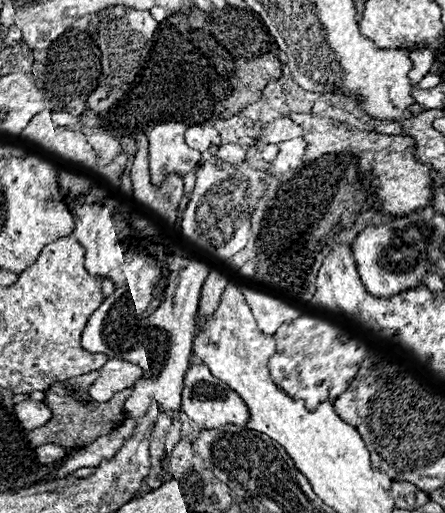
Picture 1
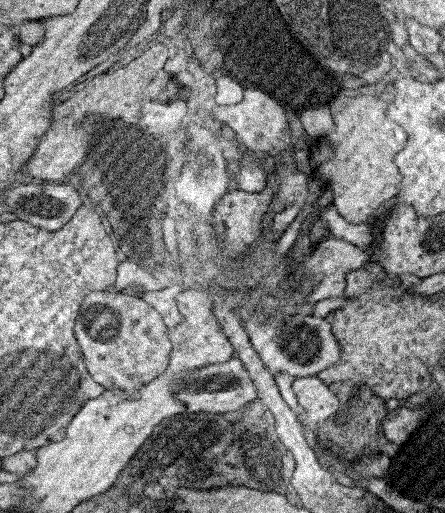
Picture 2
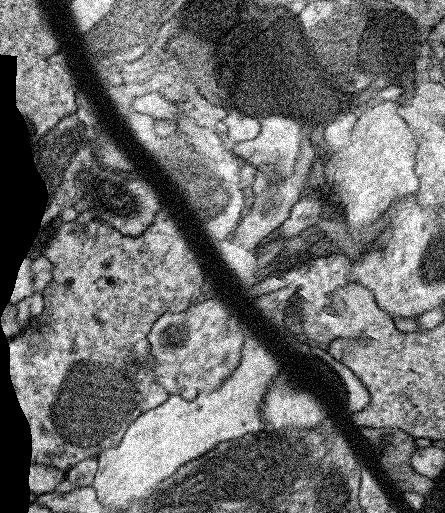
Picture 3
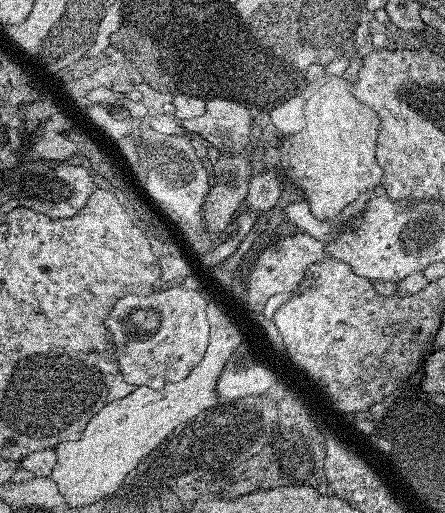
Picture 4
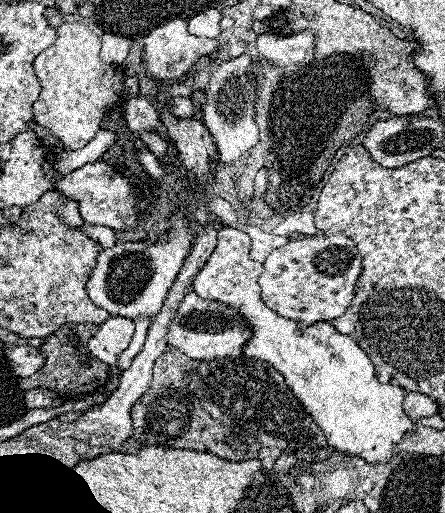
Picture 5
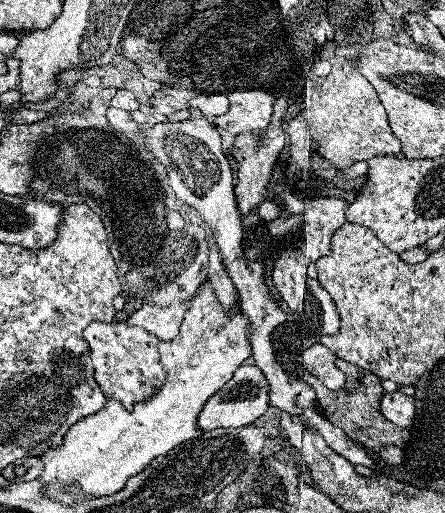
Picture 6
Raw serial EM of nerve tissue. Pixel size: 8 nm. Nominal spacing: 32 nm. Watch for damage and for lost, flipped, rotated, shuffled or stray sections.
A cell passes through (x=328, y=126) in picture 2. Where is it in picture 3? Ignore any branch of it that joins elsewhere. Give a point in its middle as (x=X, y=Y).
(x=338, y=132)

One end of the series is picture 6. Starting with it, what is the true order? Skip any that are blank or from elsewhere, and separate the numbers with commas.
6, 1, 3, 4, 5, 2

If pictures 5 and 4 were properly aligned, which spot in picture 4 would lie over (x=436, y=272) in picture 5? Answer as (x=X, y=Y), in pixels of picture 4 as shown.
(x=16, y=339)

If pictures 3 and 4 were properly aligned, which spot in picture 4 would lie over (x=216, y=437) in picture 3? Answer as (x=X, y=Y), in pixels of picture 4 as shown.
(x=176, y=419)

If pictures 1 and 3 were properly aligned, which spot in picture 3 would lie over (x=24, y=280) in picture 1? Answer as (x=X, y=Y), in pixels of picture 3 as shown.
(x=388, y=326)

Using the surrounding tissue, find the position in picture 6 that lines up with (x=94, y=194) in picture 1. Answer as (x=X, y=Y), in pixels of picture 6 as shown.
(x=329, y=191)

